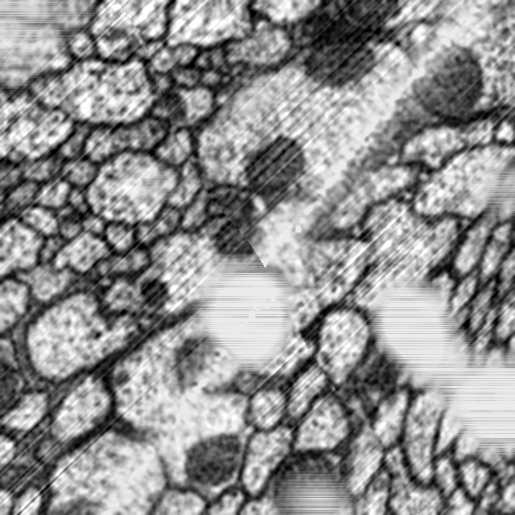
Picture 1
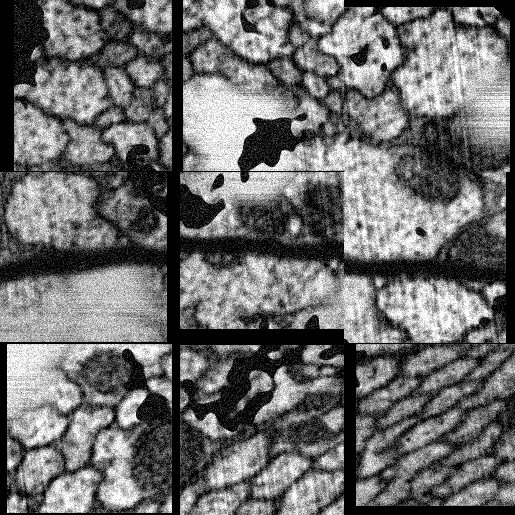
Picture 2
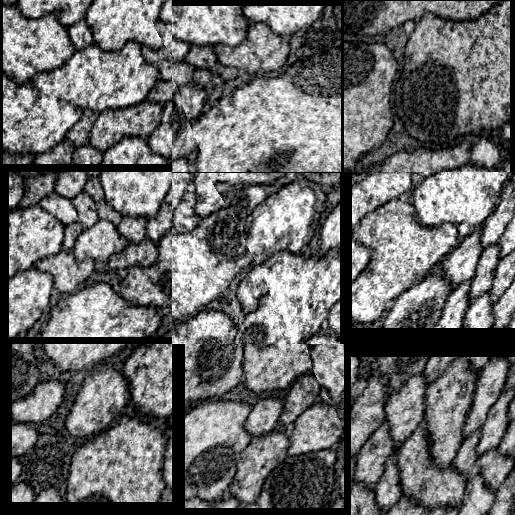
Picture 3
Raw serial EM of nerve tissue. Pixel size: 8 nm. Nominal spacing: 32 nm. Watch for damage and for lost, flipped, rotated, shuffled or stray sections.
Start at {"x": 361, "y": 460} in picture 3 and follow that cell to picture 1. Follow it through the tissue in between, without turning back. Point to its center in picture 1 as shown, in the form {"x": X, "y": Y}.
{"x": 369, "y": 512}

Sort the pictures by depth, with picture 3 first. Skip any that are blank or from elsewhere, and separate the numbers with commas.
3, 2, 1

